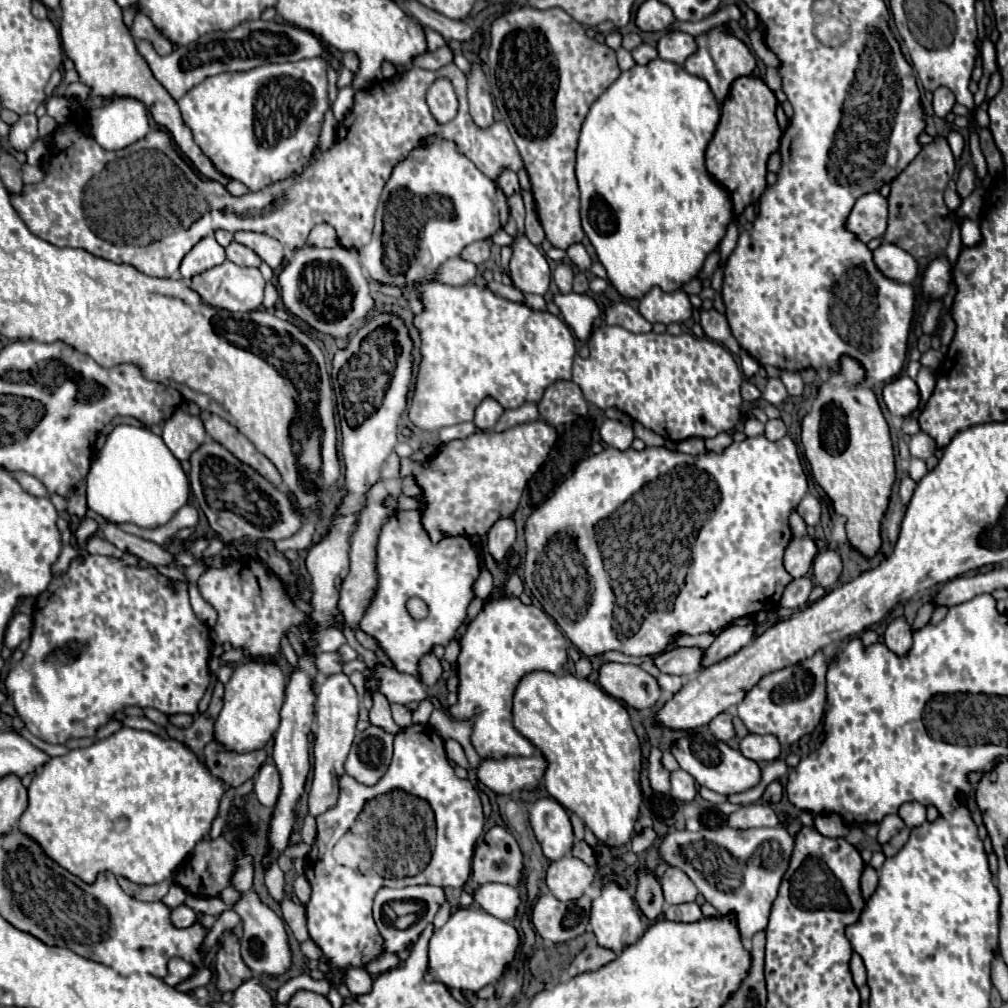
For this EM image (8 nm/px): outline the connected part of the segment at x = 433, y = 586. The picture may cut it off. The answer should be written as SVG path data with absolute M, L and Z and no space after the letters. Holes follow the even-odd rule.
M421 509L397 511L389 517L389 523L391 535L387 543L381 541L381 533L377 543L377 593L359 627L379 643L399 673L413 675L421 681L421 657L437 645L447 647L467 617L467 607L473 599L471 587L481 569L479 557L471 541L463 535L443 537L433 543L423 527ZM411 597L421 597L427 603L429 615L425 619L417 621L409 615L405 605Z

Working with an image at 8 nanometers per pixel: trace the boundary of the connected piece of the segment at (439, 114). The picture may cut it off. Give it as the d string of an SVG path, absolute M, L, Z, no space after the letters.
M439 77L429 87L429 109L439 123L447 123L455 117L457 111L457 95L451 87L451 81Z

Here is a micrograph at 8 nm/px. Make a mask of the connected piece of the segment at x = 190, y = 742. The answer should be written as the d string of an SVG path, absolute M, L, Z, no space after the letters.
M215 683L215 689L213 689L213 697L211 697L211 703L209 703L209 709L205 713L201 713L193 725L189 729L179 729L171 723L167 723L167 727L163 727L167 731L167 735L171 739L177 739L181 743L187 743L187 747L191 747L191 751L195 751L197 755L203 753L203 747L209 743L209 741L215 741L215 721L217 721L217 713L221 711L223 707L223 683Z

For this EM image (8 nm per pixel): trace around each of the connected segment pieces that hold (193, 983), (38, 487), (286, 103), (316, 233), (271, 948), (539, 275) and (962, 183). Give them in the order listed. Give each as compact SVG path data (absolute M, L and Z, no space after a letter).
M201 969L195 977L187 979L187 981L181 983L181 985L177 985L177 989L179 989L179 991L191 991L191 989L195 989L195 987L207 985L209 979L211 979L211 971L209 971L209 969Z
M15 471L13 475L15 475L15 479L19 481L19 485L21 485L27 493L31 493L31 495L35 495L35 497L49 497L49 491L45 489L45 485L43 485L37 477L33 477L33 475L25 473L25 471Z
M323 57L303 59L299 63L269 63L243 73L219 73L195 85L177 101L183 121L191 127L195 143L229 179L245 183L259 191L275 181L303 171L317 145L323 117L329 109L327 61Z
M321 223L321 225L313 227L307 243L315 245L315 247L335 247L337 245L337 233L331 225Z
M239 857L239 871L233 875L233 887L243 893L243 899L235 905L235 911L243 919L243 937L241 937L241 957L253 975L271 975L279 977L291 967L291 945L287 939L285 923L265 907L257 893L253 891L253 861L251 857Z
M525 235L515 237L509 269L515 287L519 287L523 293L545 295L549 289L549 263L539 247L535 247Z
M965 165L959 173L959 179L957 179L957 191L961 197L967 197L973 189L975 189L975 181L977 181L977 173L971 165Z

